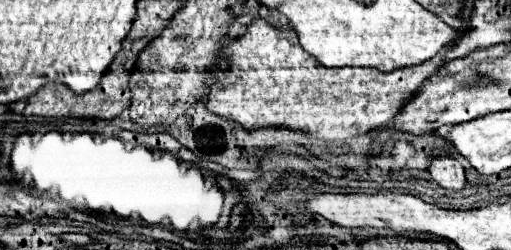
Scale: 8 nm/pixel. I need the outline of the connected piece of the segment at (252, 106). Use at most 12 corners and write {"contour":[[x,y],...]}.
{"contour":[[288,24],[222,48],[208,108],[328,142],[386,126],[444,64],[326,68]]}

